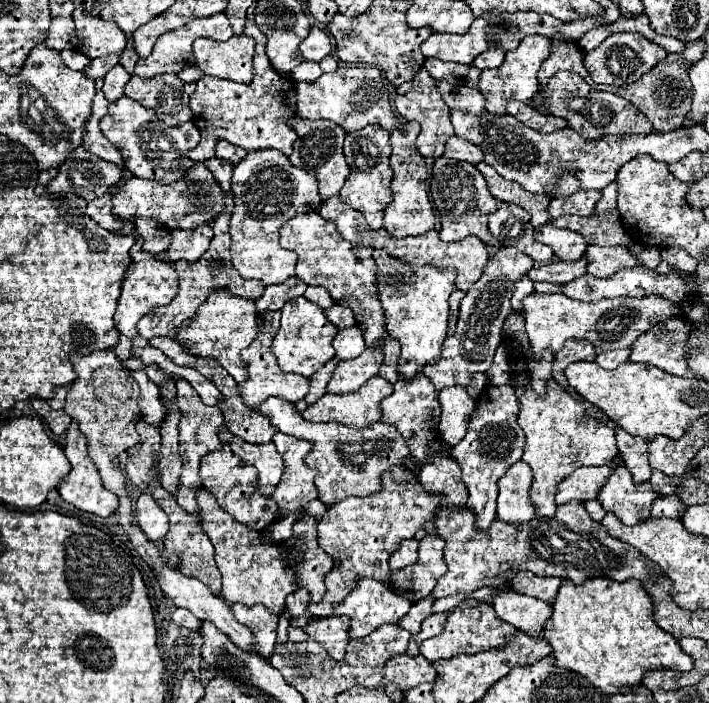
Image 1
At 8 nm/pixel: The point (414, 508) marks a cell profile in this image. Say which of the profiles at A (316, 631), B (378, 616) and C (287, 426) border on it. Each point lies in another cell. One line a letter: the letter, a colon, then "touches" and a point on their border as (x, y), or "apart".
A: touches (322, 616)
B: touches (354, 587)
C: touches (372, 493)

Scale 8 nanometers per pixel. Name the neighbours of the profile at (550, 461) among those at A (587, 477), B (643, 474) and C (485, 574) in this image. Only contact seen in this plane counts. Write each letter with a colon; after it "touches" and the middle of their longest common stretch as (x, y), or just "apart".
A: touches (570, 473)
B: touches (615, 439)
C: touches (548, 517)

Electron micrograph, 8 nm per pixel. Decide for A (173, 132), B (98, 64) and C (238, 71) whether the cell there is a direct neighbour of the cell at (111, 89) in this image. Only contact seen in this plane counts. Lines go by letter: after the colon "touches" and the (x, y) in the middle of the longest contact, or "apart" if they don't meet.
A: touches (117, 98)
B: touches (110, 69)
C: apart

